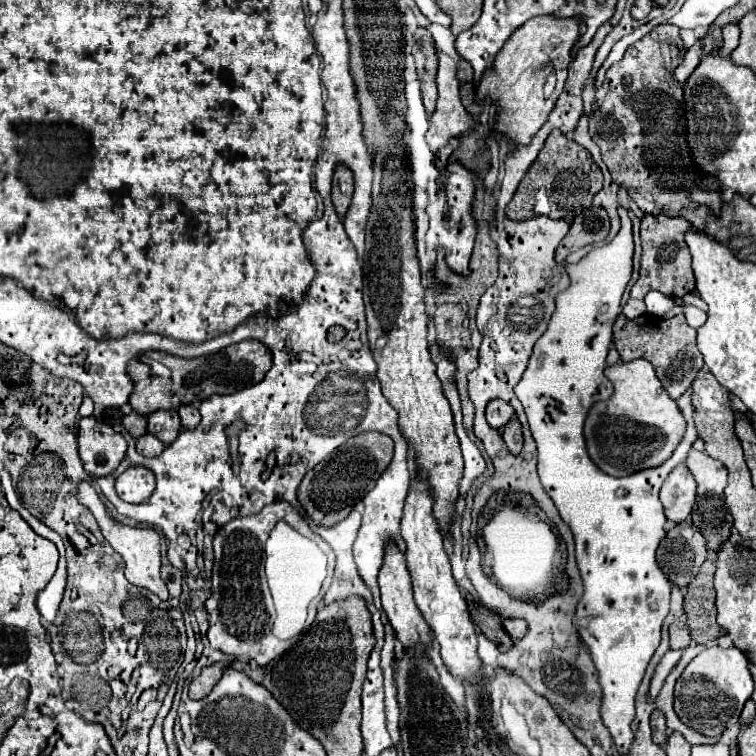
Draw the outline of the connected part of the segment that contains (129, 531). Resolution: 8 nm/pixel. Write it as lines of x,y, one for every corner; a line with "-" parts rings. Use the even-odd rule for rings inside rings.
80,482
80,484
78,484
78,488
76,488
76,498
78,498
78,502
82,502
82,504
94,514
94,518
96,518
96,522
98,522
104,538
106,538
106,540
110,542
110,546
124,558
124,562
126,562
126,578
128,578
132,584
150,590
152,594
156,594
160,600
166,602
170,596
168,596
166,584
164,584
162,578
160,578
160,536
158,536
158,532
156,532
154,528
134,528
134,526
126,526
126,524
114,520
114,518
108,514
104,502
100,500
100,494
98,494
88,482

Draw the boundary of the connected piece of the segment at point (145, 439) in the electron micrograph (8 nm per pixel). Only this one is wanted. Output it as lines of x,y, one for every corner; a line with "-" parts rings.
144,434
142,438
136,440
136,450
144,456
158,456
164,450
164,444
156,436

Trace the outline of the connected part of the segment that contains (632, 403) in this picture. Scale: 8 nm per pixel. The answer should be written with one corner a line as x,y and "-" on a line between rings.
648,360
620,362
604,370
614,384
614,394
606,402
596,402
584,424
586,448
592,462
610,476
630,476
640,470
662,466
680,444
686,420
676,402
668,398

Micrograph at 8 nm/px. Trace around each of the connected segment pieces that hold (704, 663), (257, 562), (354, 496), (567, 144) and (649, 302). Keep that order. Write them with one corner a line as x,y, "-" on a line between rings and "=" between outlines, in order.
708,646
704,652
700,652
682,672
682,676
676,682
676,692
674,692
674,710
678,718
690,726
692,730
704,734
704,736
720,736
726,728
734,726
742,714
744,702
752,696
754,690
754,680
748,672
748,660
738,648
718,648
718,646
=
274,502
264,506
262,512
258,512
256,516
230,520
214,536
212,596
206,602
210,646
220,648
224,654
230,656
254,660
258,666
266,666
294,644
294,640
282,642
272,634
276,610
262,566
262,546
270,530
274,528
274,522
278,524
278,520
286,520
286,524
290,522
290,526
298,526
298,530
310,530
310,524
290,502
=
362,432
328,454
314,466
298,486
298,500
314,524
334,526
344,520
356,502
368,494
378,476
388,468
394,454
392,440
382,432
=
554,130
548,136
544,148
540,150
538,160
534,162
534,166
530,166
530,170
522,178
512,202
506,206
506,216
510,220
532,218
534,216
534,204
536,204
534,196
536,196
536,190
540,190
540,188
546,188
546,194
548,194
550,206
552,206
550,216
554,220
578,216
582,210
592,206
594,194
598,194
602,190
602,172
594,164
594,160
590,158
590,154
580,144
566,138
560,130
=
650,292
650,294
644,298
644,302
646,302
648,312
654,316
662,316
664,312
668,312
668,310
675,307
674,300
664,294
660,294
660,292

